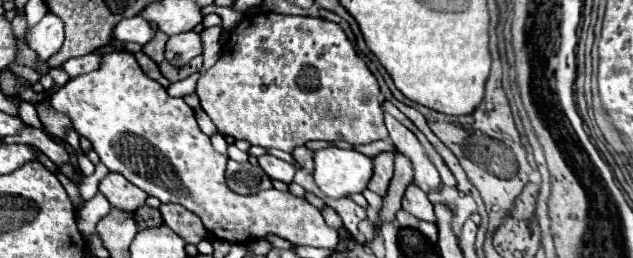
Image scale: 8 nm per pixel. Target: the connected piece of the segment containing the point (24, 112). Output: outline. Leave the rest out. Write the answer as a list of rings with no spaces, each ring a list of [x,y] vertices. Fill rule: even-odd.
[[[25,101],[22,104],[19,105],[19,117],[20,119],[27,125],[32,126],[34,128],[40,129],[44,133],[47,134],[51,139],[53,139],[44,129],[44,126],[42,125],[40,119],[38,119],[38,114],[35,109],[34,104],[28,103]]]

